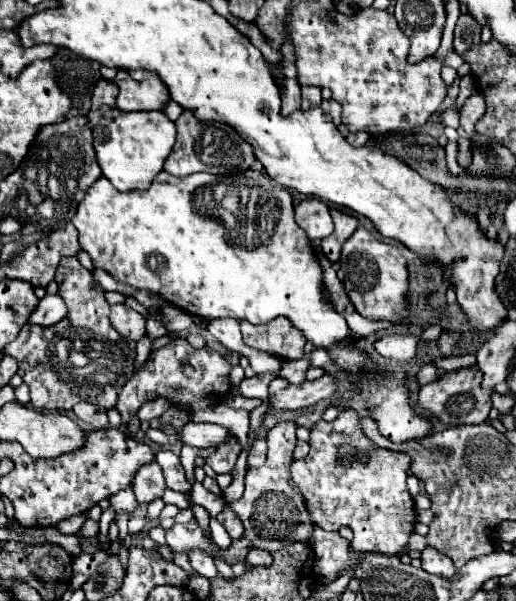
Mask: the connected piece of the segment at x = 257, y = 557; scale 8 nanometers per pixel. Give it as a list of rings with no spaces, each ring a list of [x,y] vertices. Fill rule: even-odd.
[[[253,549],[251,555],[247,555],[247,563],[249,563],[249,565],[255,565],[255,567],[271,567],[273,557],[271,557],[271,553],[267,553],[267,551]]]

